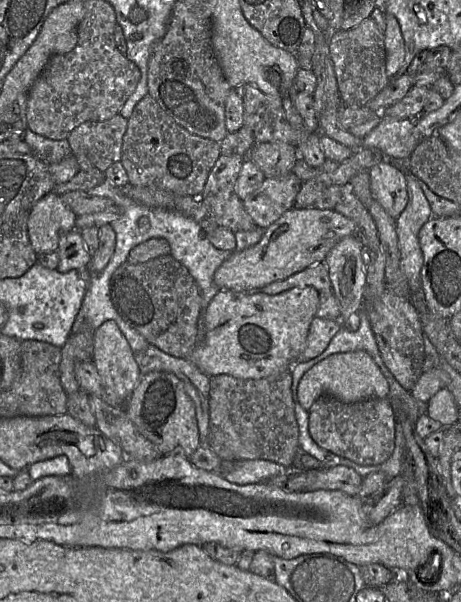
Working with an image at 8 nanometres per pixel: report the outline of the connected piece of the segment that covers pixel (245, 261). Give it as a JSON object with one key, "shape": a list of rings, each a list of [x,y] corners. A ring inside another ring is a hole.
{"shape":[[[292,207],[265,229],[257,245],[231,253],[215,272],[214,283],[220,290],[261,290],[267,284],[287,279],[323,262],[326,254],[341,239],[354,234],[354,222],[338,212],[316,207]]]}

